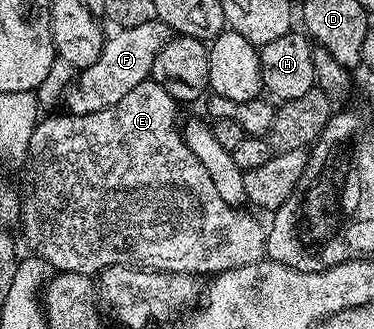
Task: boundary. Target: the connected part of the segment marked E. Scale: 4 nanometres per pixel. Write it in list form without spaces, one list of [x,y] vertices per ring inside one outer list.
[[[146,80],[134,91],[128,92],[123,99],[118,99],[114,107],[106,107],[102,111],[94,111],[78,115],[63,115],[64,117],[48,117],[37,121],[32,136],[30,136],[27,160],[23,162],[24,169],[24,194],[20,197],[20,225],[24,228],[24,237],[33,254],[53,270],[61,273],[87,273],[99,274],[101,270],[115,264],[130,265],[138,269],[156,270],[158,272],[189,273],[193,275],[215,275],[225,273],[234,267],[246,267],[250,263],[258,263],[266,257],[266,229],[256,217],[243,213],[243,208],[226,203],[222,195],[214,188],[210,174],[206,167],[198,161],[184,141],[181,126],[176,125],[176,109],[178,102],[154,80]]]

